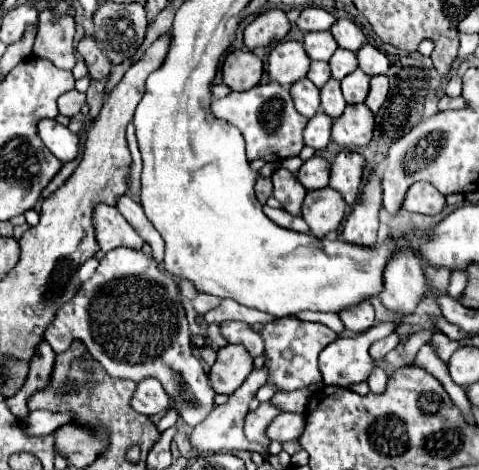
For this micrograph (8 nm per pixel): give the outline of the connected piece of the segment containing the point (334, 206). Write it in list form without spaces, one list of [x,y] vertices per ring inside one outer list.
[[[324,187],[306,193],[302,217],[314,237],[326,237],[340,227],[346,209],[344,199],[332,187]]]

